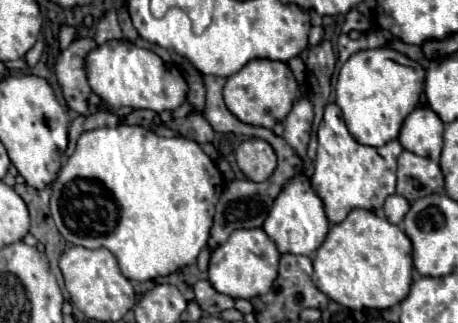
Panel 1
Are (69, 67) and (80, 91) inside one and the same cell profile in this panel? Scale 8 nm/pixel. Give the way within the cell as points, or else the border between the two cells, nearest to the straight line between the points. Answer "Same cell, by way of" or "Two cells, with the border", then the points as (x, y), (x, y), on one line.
Same cell, by way of (70, 81)

